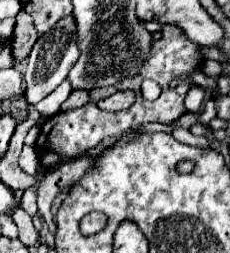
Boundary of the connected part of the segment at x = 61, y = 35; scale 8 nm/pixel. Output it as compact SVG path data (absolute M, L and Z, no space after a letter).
M67 16L67 18L59 20L49 32L39 36L39 40L35 42L35 46L29 54L29 66L27 66L27 72L25 72L25 90L23 90L25 102L35 104L41 98L49 96L59 86L59 82L65 80L67 72L71 70L71 66L75 64L77 58L79 58L79 50L77 50L75 22L73 22L73 16Z

